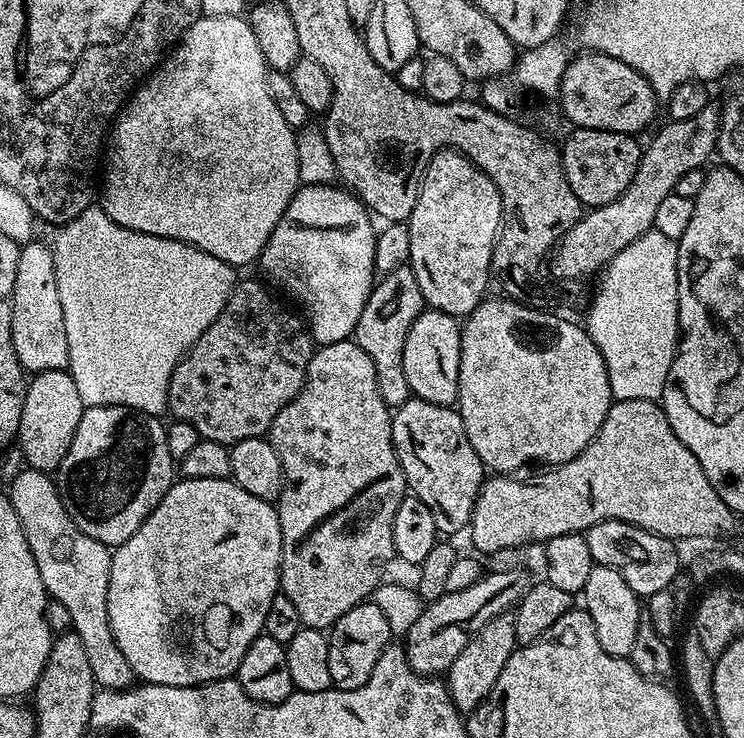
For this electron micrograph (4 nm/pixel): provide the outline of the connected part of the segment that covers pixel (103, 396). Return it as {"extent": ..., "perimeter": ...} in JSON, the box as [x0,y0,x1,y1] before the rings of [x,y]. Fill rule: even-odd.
{"extent":[52,206,238,417],"perimeter":[[[93,206],[78,214],[70,223],[63,225],[64,248],[52,248],[54,266],[58,278],[58,298],[62,302],[62,314],[66,318],[66,342],[70,346],[70,358],[67,371],[71,372],[74,383],[78,385],[78,394],[82,394],[82,402],[90,408],[97,408],[103,404],[117,404],[123,408],[135,408],[137,412],[144,412],[147,416],[163,417],[168,412],[168,387],[170,378],[178,366],[178,362],[202,338],[202,334],[224,312],[228,305],[228,295],[238,283],[233,265],[222,262],[192,244],[183,244],[170,238],[158,238],[150,234],[142,234],[134,230],[126,230],[126,226],[118,226],[103,208]]]}

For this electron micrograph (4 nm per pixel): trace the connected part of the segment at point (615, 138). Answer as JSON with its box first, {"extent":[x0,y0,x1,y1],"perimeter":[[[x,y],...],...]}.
{"extent":[559,127,642,210],"perimeter":[[[573,127],[571,131],[564,140],[564,148],[559,149],[560,164],[564,167],[566,182],[570,182],[570,190],[574,190],[581,205],[588,210],[614,202],[630,186],[634,170],[638,170],[642,148],[636,145],[637,137],[627,132],[593,128]]]}

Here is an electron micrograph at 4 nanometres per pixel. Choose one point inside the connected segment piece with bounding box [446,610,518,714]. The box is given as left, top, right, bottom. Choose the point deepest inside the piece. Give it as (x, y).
(470, 679)

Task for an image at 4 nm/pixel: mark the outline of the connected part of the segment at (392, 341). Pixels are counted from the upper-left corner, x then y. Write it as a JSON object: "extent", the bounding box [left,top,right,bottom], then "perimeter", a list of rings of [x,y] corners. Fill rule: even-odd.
{"extent":[354,266,425,410],"perimeter":[[[405,266],[393,272],[385,272],[375,281],[362,310],[362,318],[358,318],[354,339],[359,348],[370,354],[370,362],[374,362],[378,394],[382,394],[382,402],[386,402],[389,410],[402,407],[412,396],[406,382],[406,370],[402,370],[402,350],[406,346],[406,334],[410,334],[410,326],[414,326],[425,308],[418,278],[414,278],[411,267]]]}

